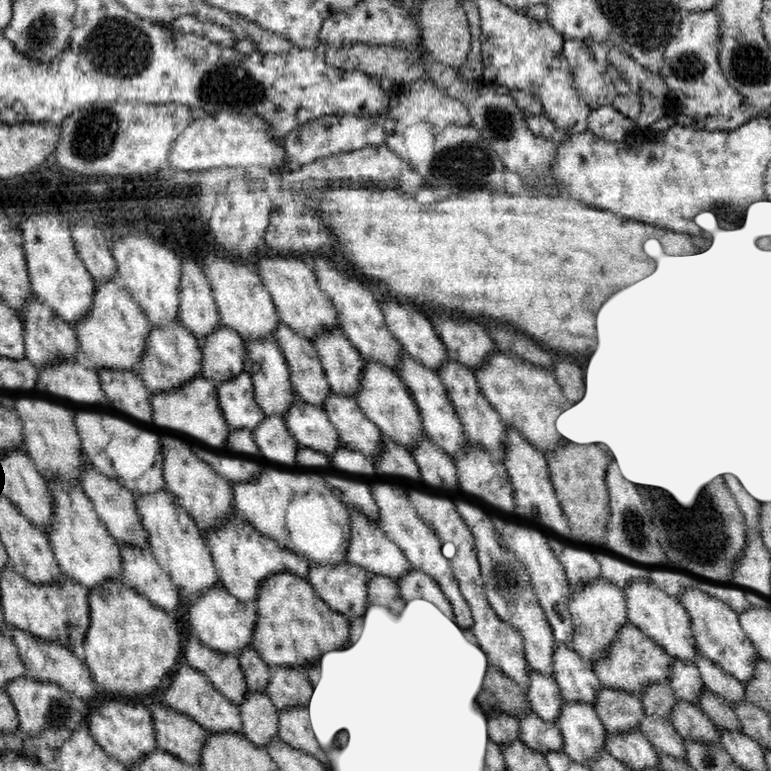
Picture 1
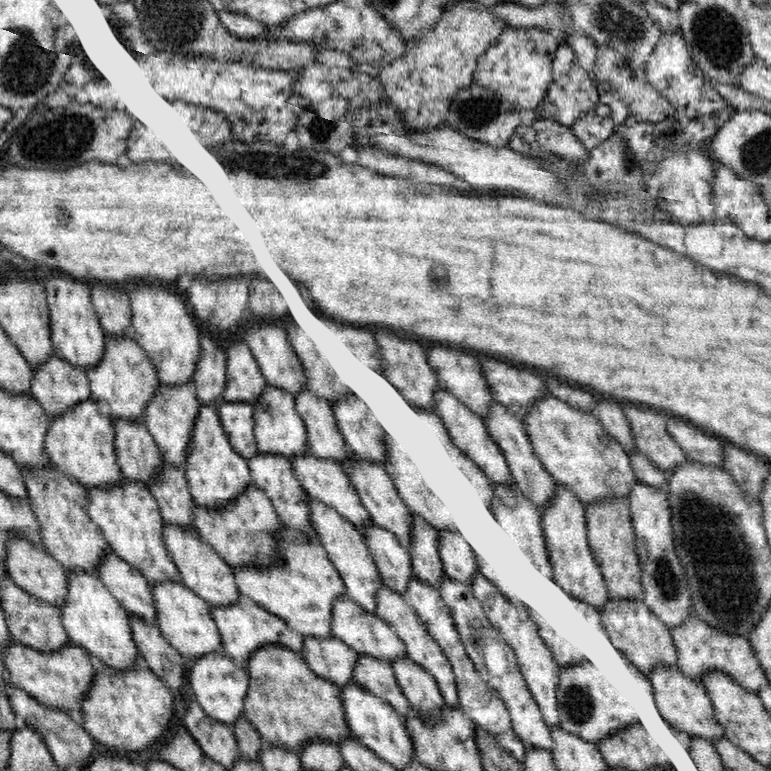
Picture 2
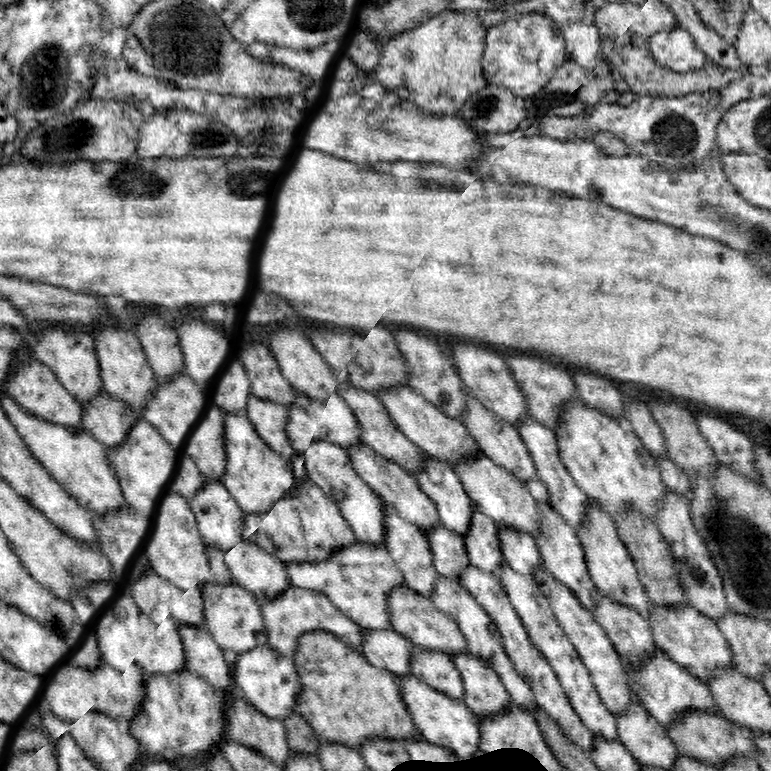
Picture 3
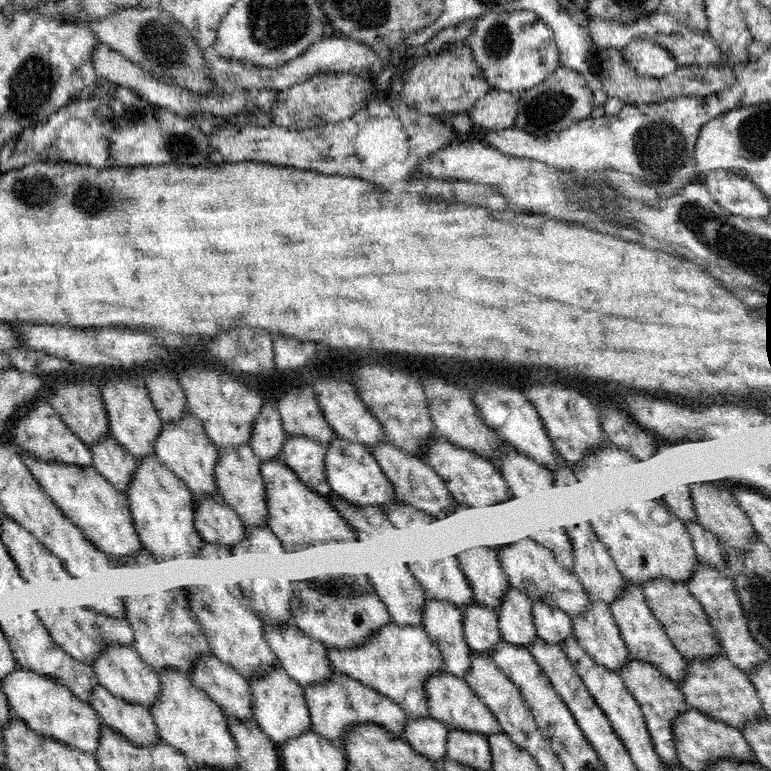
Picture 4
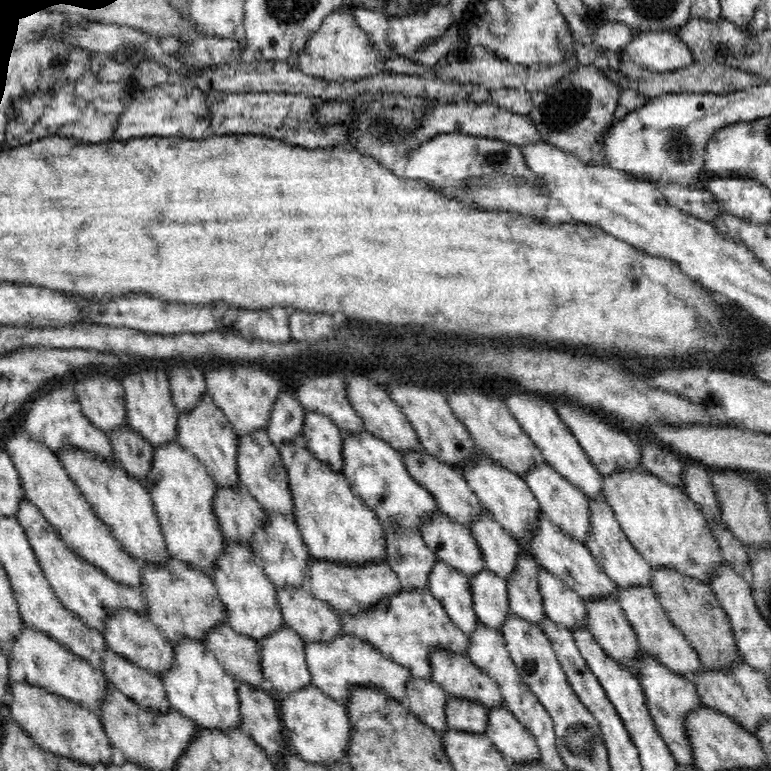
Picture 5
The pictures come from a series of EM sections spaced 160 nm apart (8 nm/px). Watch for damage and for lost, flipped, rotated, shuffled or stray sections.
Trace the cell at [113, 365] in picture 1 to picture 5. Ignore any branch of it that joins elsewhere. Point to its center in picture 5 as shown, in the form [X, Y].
[205, 432]

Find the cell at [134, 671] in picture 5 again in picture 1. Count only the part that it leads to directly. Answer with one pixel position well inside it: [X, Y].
[28, 548]

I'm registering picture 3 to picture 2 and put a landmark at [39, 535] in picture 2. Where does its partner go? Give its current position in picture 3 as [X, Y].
[83, 549]

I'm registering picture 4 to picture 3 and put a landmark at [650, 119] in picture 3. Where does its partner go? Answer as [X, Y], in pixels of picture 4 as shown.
[633, 131]

